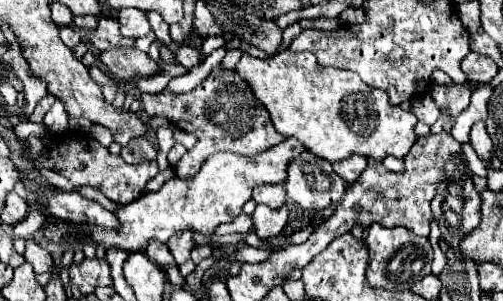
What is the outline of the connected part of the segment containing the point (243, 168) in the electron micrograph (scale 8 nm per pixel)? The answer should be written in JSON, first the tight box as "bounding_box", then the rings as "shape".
{"bounding_box":[77,137,305,253],"shape":[[[289,137],[259,155],[235,155],[227,151],[217,153],[209,157],[209,161],[197,175],[189,179],[171,177],[159,191],[145,193],[137,201],[123,205],[115,213],[121,221],[121,229],[97,229],[97,225],[77,225],[77,231],[87,235],[87,239],[95,243],[113,245],[125,249],[127,253],[145,253],[147,241],[159,239],[165,243],[179,231],[197,231],[201,235],[211,235],[219,225],[233,221],[241,213],[243,205],[251,199],[251,191],[259,183],[283,183],[289,157],[293,157],[293,153],[301,153],[301,149],[305,147],[297,139]]]}

